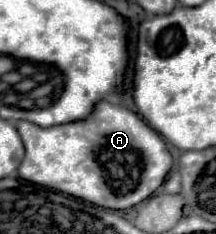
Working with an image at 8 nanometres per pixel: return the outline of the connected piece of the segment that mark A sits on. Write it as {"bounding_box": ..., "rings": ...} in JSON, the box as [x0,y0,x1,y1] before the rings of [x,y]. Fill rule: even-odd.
{"bounding_box":[17,101,171,209],"rings":[[[97,101],[93,111],[81,119],[53,127],[17,121],[25,145],[25,157],[17,169],[19,179],[73,195],[107,209],[127,209],[147,199],[171,169],[171,153],[165,141],[137,113]]]}

